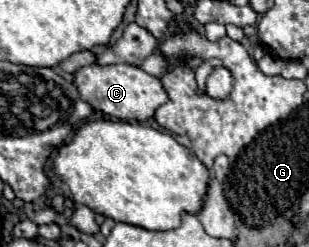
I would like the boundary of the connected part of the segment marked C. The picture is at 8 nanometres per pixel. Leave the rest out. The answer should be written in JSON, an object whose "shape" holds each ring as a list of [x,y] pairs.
{"shape":[[[114,64],[114,66],[84,66],[74,72],[74,84],[80,92],[80,96],[92,104],[96,110],[124,120],[124,122],[144,122],[154,116],[154,112],[166,104],[168,96],[166,90],[162,88],[160,78],[146,74],[142,68],[130,66],[130,64]]]}

